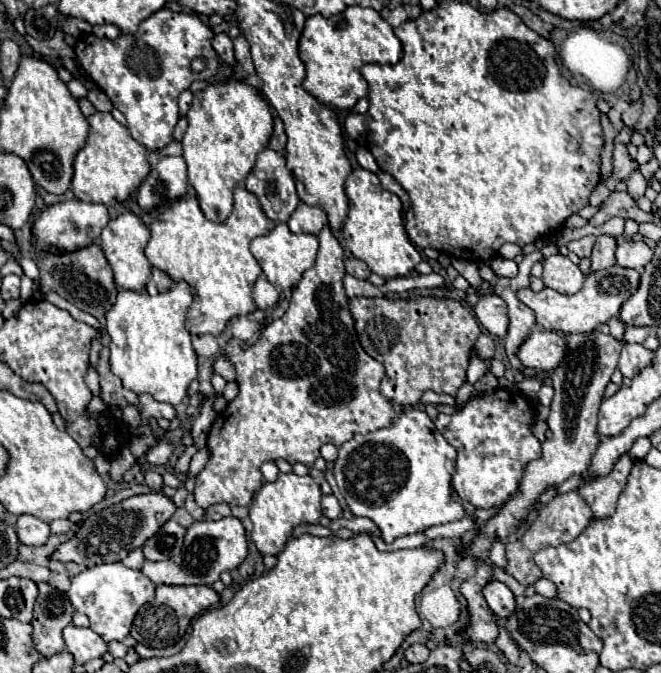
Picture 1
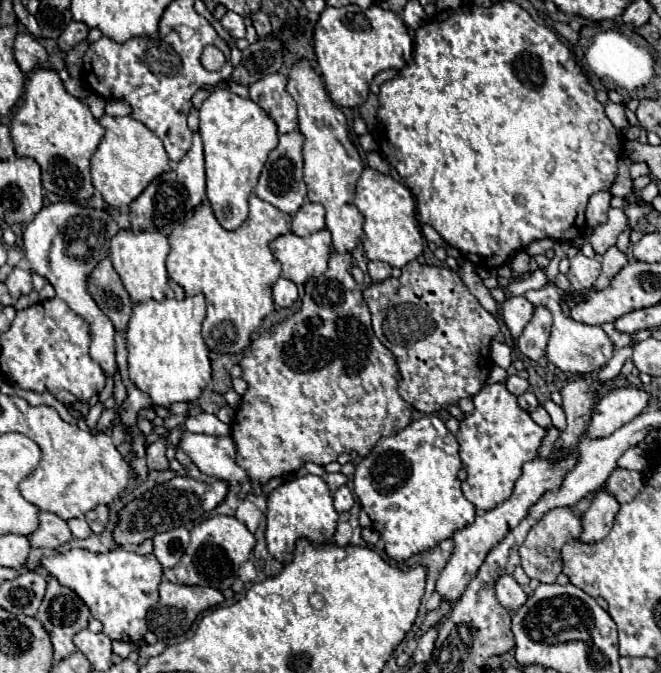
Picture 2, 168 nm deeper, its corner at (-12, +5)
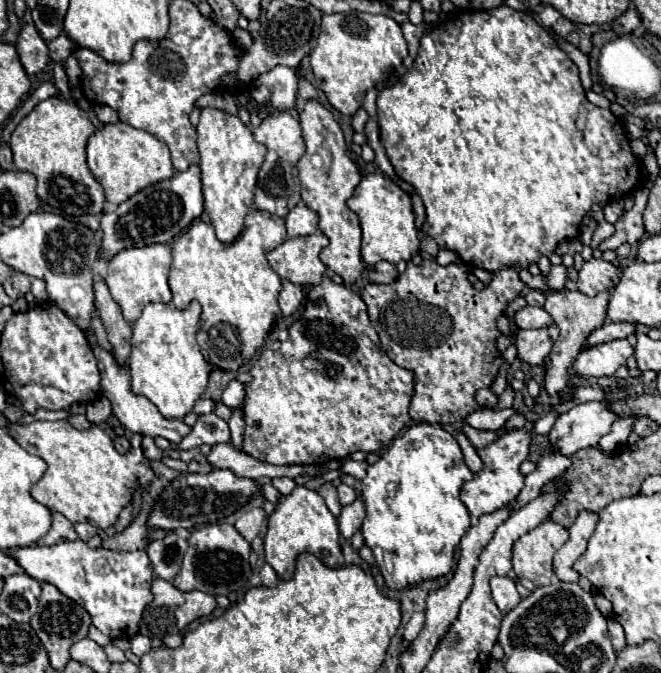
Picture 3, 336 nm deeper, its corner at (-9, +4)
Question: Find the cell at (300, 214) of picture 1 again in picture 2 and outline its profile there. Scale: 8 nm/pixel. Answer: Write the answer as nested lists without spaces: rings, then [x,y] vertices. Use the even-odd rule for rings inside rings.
[[[304,203],[292,217],[292,233],[304,237],[324,229],[324,207],[318,203]]]

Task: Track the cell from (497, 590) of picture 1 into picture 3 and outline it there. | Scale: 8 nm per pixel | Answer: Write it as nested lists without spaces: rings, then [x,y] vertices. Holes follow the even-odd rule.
[[[495,576],[491,580],[491,592],[493,592],[495,604],[499,606],[499,610],[503,614],[511,612],[521,600],[521,596],[519,596],[519,592],[515,588],[515,582],[509,576]]]

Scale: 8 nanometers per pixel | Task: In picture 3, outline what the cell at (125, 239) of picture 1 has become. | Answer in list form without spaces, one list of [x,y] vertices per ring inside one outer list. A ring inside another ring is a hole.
[[[149,244],[143,248],[127,248],[109,260],[109,272],[105,282],[111,290],[111,296],[119,302],[127,322],[135,322],[141,316],[143,306],[149,302],[171,302],[171,290],[167,286],[169,264],[171,264],[169,244]]]

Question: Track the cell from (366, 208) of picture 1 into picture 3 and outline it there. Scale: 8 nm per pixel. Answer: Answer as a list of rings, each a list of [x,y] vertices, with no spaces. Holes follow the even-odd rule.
[[[367,174],[355,188],[353,196],[347,200],[347,206],[359,216],[363,230],[361,258],[367,264],[377,264],[387,260],[397,264],[401,260],[409,262],[419,252],[419,238],[415,230],[415,216],[411,206],[411,196],[405,194],[395,182],[383,174]]]

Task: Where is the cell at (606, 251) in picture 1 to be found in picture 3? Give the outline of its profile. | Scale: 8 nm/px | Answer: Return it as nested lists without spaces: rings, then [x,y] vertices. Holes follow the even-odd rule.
[[[609,290],[599,292],[597,296],[585,296],[581,292],[547,292],[547,302],[545,302],[545,312],[553,318],[553,322],[559,326],[561,334],[557,338],[557,342],[553,344],[551,350],[551,368],[547,368],[545,374],[545,390],[553,396],[559,390],[565,388],[567,384],[567,376],[571,372],[571,364],[579,352],[579,348],[585,344],[585,340],[589,338],[589,334],[593,330],[597,330],[599,326],[605,324],[605,308],[607,308],[607,298],[609,298]]]

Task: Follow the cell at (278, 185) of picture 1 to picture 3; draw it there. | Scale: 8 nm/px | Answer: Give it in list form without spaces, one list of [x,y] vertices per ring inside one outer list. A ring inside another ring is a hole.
[[[285,112],[285,114],[271,114],[271,116],[267,116],[263,120],[263,124],[259,128],[253,130],[253,134],[255,134],[257,142],[267,146],[265,162],[263,162],[263,166],[259,170],[259,178],[257,178],[255,208],[267,210],[267,212],[283,218],[301,200],[301,196],[299,196],[299,180],[297,180],[297,160],[305,152],[301,126],[289,112]]]

